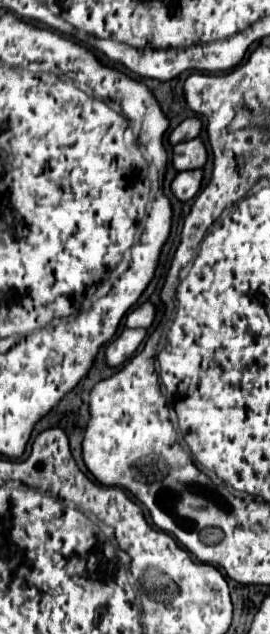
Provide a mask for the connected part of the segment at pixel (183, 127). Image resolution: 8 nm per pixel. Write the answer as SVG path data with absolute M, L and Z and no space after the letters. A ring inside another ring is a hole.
M187 118L187 120L183 120L183 122L169 134L169 142L175 146L175 144L179 144L179 142L197 138L199 132L201 132L201 122L199 122L197 118Z

